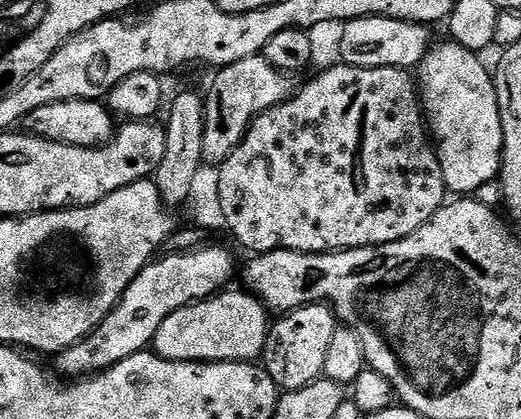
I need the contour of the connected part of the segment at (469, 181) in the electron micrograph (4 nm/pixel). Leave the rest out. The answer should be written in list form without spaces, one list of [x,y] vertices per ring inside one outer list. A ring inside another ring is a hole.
[[[454,43],[446,44],[436,44],[427,50],[425,59],[417,67],[417,88],[448,190],[455,195],[474,195],[481,186],[492,184],[500,176],[503,163],[503,128],[495,79],[492,70],[479,62],[480,54],[470,53]]]

